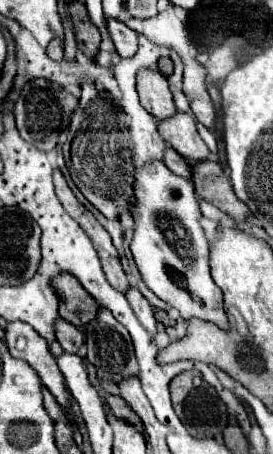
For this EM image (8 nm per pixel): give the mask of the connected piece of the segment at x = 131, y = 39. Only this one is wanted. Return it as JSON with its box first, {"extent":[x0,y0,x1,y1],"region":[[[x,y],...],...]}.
{"extent":[107,20,137,58],"region":[[[107,20],[107,28],[115,42],[115,50],[121,58],[131,58],[137,52],[137,34],[119,20]]]}

